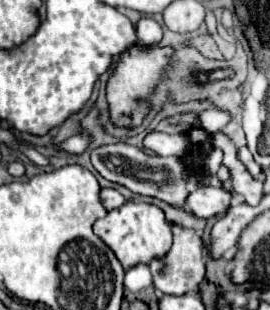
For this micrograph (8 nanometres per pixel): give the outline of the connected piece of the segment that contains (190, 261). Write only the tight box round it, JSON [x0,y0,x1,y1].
[149,226,205,294]

